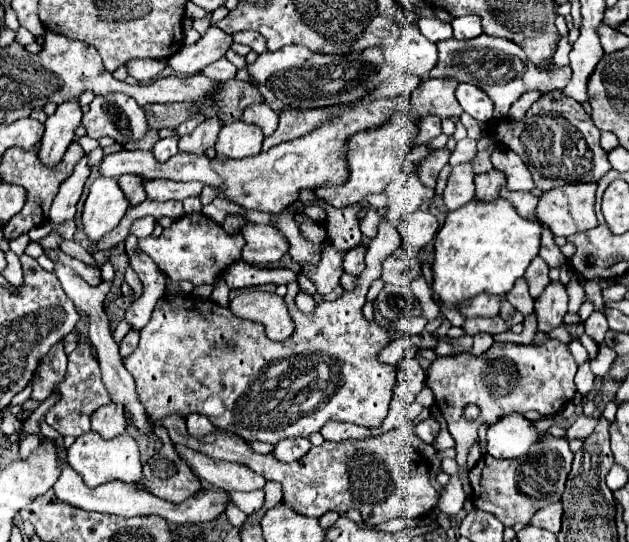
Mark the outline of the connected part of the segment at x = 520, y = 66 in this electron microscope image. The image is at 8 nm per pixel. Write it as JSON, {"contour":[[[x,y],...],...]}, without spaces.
{"contour":[[[488,34],[476,36],[472,40],[440,40],[438,44],[438,64],[432,68],[432,78],[456,78],[458,82],[468,82],[482,88],[494,102],[494,118],[506,118],[508,108],[524,94],[526,90],[562,90],[572,76],[570,66],[556,68],[552,74],[548,70],[538,70],[524,52],[506,38],[494,38]]]}

